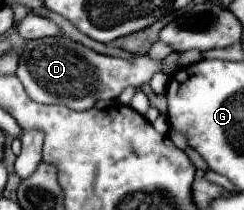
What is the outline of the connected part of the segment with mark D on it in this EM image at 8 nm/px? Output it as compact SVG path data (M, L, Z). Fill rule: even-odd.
M43 37L25 43L19 57L17 77L25 85L27 95L37 103L55 103L75 111L85 111L101 99L117 99L119 93L129 85L139 87L141 83L149 83L159 71L163 71L163 63L151 59L149 55L127 61L95 53L93 49L67 37Z

